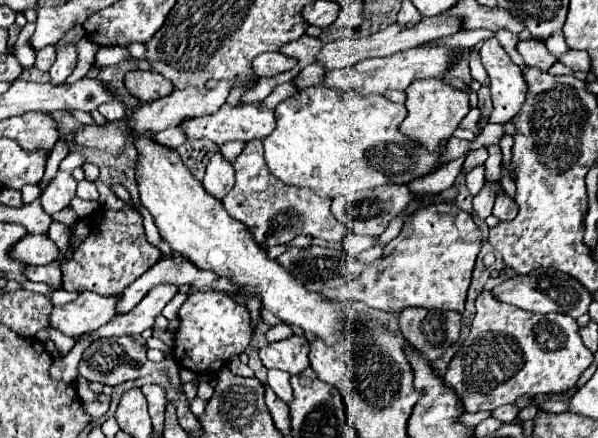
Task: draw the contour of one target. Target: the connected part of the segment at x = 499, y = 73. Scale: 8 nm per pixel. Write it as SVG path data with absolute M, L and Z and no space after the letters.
M495 38L483 42L479 56L491 80L489 88L493 98L493 114L489 116L489 122L507 122L519 112L525 100L527 84L521 68L509 58Z

